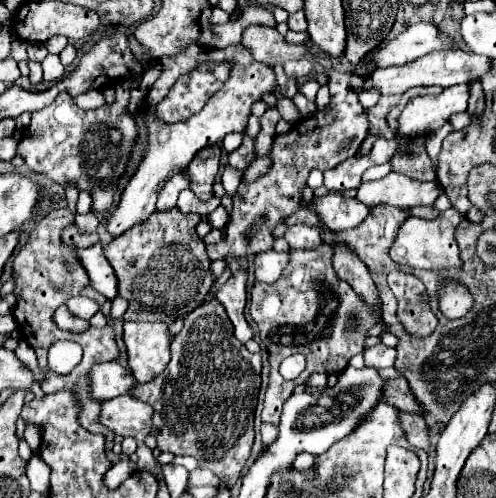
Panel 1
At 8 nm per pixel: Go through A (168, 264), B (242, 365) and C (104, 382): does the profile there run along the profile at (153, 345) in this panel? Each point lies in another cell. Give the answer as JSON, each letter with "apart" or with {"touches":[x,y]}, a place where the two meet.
{"A":{"touches":[148,320]},"B":{"touches":[165,366]},"C":{"touches":[132,375]}}

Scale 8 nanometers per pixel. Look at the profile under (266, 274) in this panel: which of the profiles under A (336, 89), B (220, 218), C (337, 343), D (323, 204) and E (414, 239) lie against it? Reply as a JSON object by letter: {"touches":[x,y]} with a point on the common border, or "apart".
{"A":{"touches":[263,252]},"B":"apart","C":{"touches":[279,276]},"D":"apart","E":"apart"}

